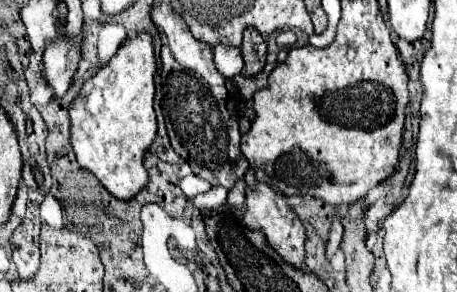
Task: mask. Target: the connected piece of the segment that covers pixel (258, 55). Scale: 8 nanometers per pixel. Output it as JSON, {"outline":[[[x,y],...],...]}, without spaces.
{"outline":[[[256,28],[244,30],[244,40],[242,40],[240,50],[244,56],[244,74],[256,76],[258,72],[262,72],[266,64],[266,42]]]}

